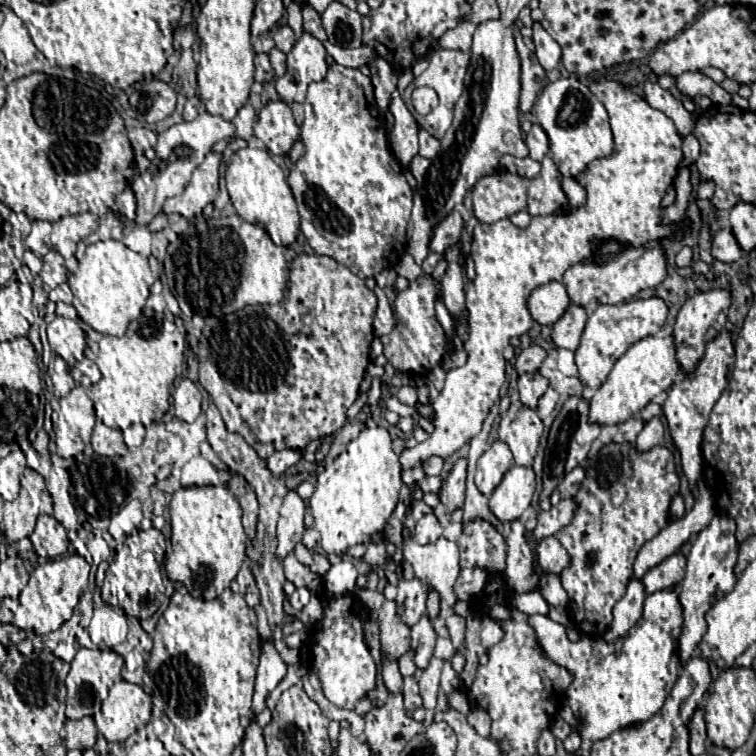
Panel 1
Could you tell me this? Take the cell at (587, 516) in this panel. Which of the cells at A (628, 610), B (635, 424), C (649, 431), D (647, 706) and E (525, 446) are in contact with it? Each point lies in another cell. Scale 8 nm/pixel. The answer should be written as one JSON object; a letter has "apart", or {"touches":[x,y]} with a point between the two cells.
{"A":{"touches":[614,605]},"B":{"touches":[622,443]},"C":{"touches":[647,449]},"D":{"touches":[592,636]},"E":"apart"}

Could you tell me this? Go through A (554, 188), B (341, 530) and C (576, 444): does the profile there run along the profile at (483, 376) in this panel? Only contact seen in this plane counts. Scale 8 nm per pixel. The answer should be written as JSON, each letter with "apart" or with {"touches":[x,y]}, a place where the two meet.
{"A":{"touches":[550,214]},"B":{"touches":[399,462]},"C":"apart"}

